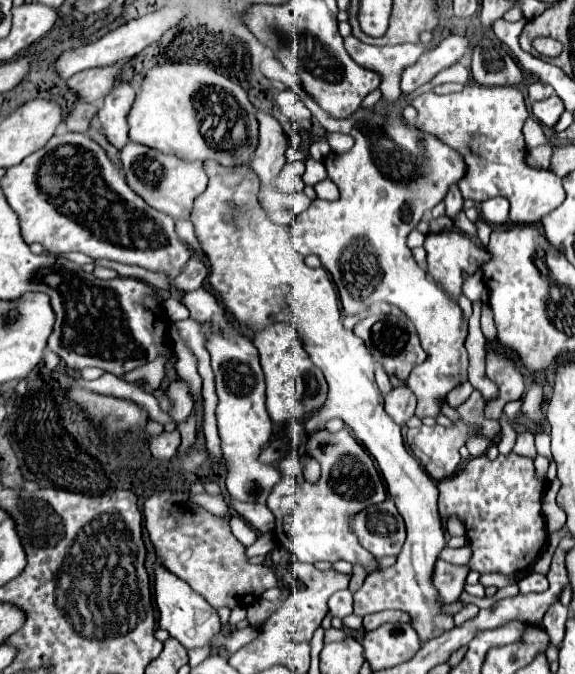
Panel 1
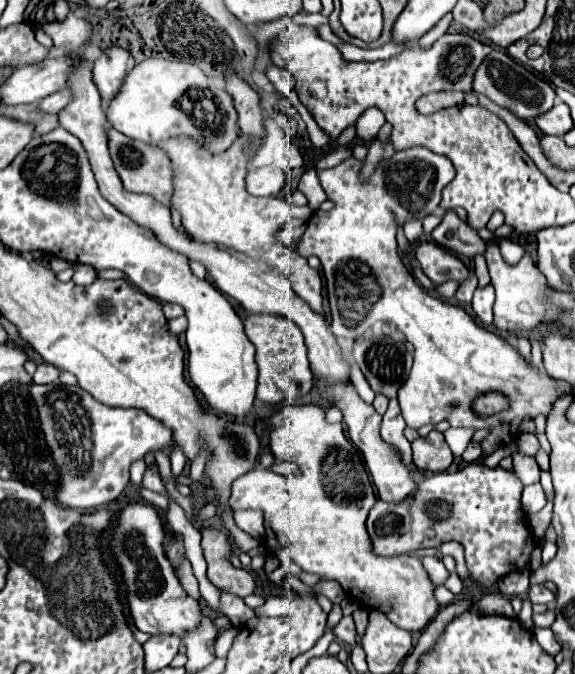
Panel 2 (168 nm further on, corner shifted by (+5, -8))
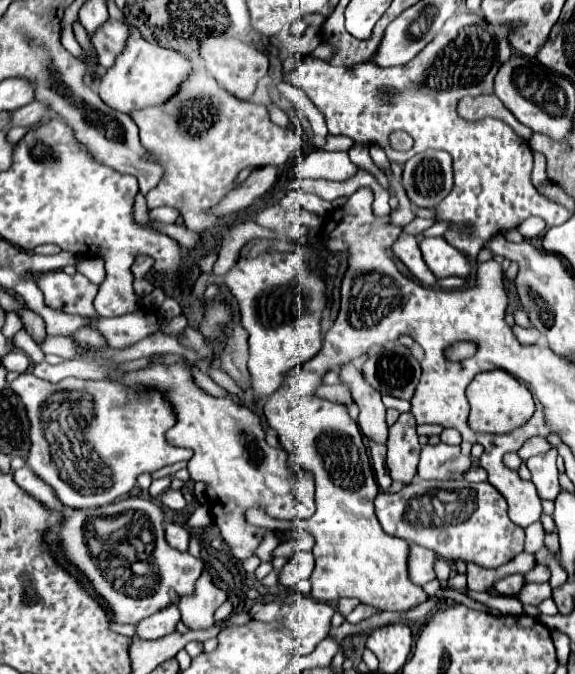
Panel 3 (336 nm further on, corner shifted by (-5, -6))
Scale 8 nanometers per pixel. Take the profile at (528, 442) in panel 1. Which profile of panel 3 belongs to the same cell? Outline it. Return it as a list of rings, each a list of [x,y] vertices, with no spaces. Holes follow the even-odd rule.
[[[549,451],[545,455],[535,455],[527,461],[527,467],[531,471],[531,481],[537,487],[537,493],[541,499],[555,499],[559,493],[559,479],[557,479],[557,451]]]

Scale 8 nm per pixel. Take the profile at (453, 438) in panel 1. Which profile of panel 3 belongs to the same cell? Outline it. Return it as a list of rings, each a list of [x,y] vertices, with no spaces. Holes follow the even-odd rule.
[[[447,443],[425,445],[419,459],[419,477],[421,479],[453,479],[469,469],[471,459],[461,453],[461,447]]]

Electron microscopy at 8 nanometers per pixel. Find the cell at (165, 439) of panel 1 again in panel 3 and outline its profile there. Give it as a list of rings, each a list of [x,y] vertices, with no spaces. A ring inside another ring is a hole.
[[[165,489],[161,495],[159,495],[159,501],[165,505],[165,507],[169,507],[169,509],[173,509],[173,511],[181,511],[183,507],[185,507],[185,499],[183,499],[183,493],[179,491],[179,489]]]

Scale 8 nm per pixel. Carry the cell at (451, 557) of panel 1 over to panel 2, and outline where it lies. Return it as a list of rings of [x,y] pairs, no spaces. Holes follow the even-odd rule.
[[[421,557],[421,565],[425,565],[425,571],[429,579],[433,579],[433,585],[443,585],[447,579],[447,569],[441,563],[439,557]]]

